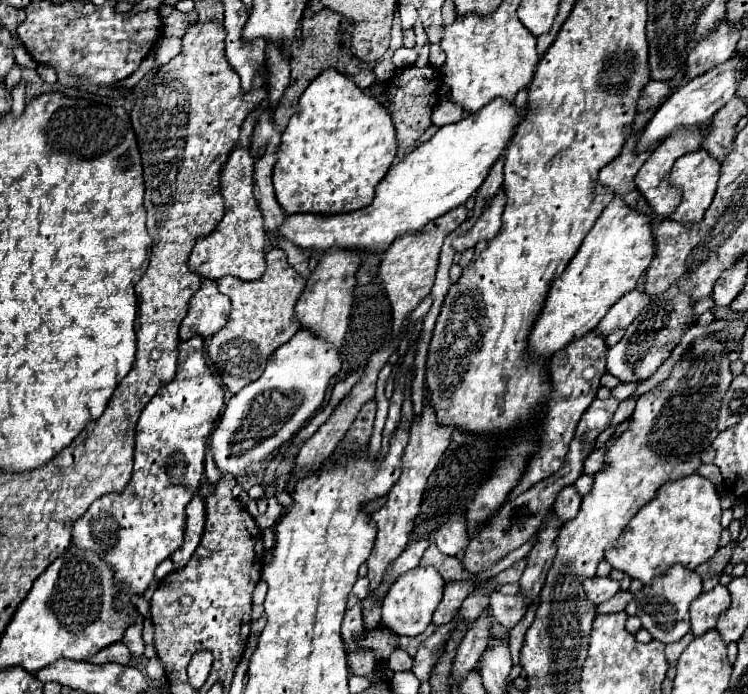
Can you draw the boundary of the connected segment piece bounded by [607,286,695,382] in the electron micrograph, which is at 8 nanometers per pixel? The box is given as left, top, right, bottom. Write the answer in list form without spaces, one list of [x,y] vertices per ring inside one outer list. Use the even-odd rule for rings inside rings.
[[[671,286],[665,294],[663,300],[651,300],[641,314],[637,316],[637,322],[633,322],[627,330],[625,336],[607,352],[607,372],[617,376],[621,382],[631,382],[639,378],[649,378],[671,354],[671,350],[679,344],[685,326],[693,324],[693,306],[689,302],[687,294],[681,294],[677,286]]]

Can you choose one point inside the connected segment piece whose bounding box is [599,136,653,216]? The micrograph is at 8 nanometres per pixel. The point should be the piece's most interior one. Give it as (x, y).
(618, 176)

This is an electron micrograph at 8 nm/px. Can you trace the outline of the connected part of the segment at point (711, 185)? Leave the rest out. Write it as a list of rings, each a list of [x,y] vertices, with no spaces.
[[[695,150],[691,154],[685,154],[681,158],[677,158],[677,162],[671,168],[669,174],[669,184],[677,190],[681,190],[683,198],[681,204],[675,208],[675,212],[671,214],[673,220],[689,224],[689,222],[699,222],[707,210],[707,206],[711,204],[713,196],[715,196],[715,188],[717,188],[717,180],[719,180],[719,162],[715,158],[709,156],[707,150]]]

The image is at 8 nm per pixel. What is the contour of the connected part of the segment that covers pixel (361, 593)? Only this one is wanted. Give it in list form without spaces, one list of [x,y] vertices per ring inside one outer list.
[[[367,576],[359,577],[352,587],[351,594],[359,597],[359,599],[365,599],[369,595],[369,579]]]

